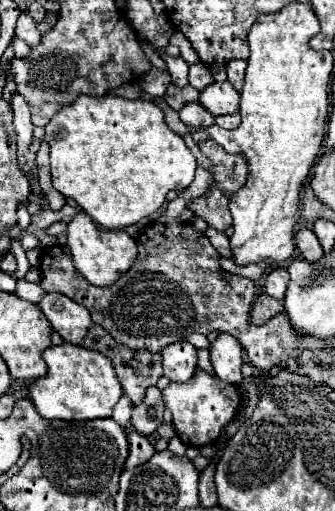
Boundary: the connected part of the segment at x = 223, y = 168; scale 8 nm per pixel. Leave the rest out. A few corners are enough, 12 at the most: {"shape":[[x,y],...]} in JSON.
{"shape":[[215,140],[197,142],[213,184],[193,200],[209,226],[231,226],[229,198],[247,180],[247,162]]}

